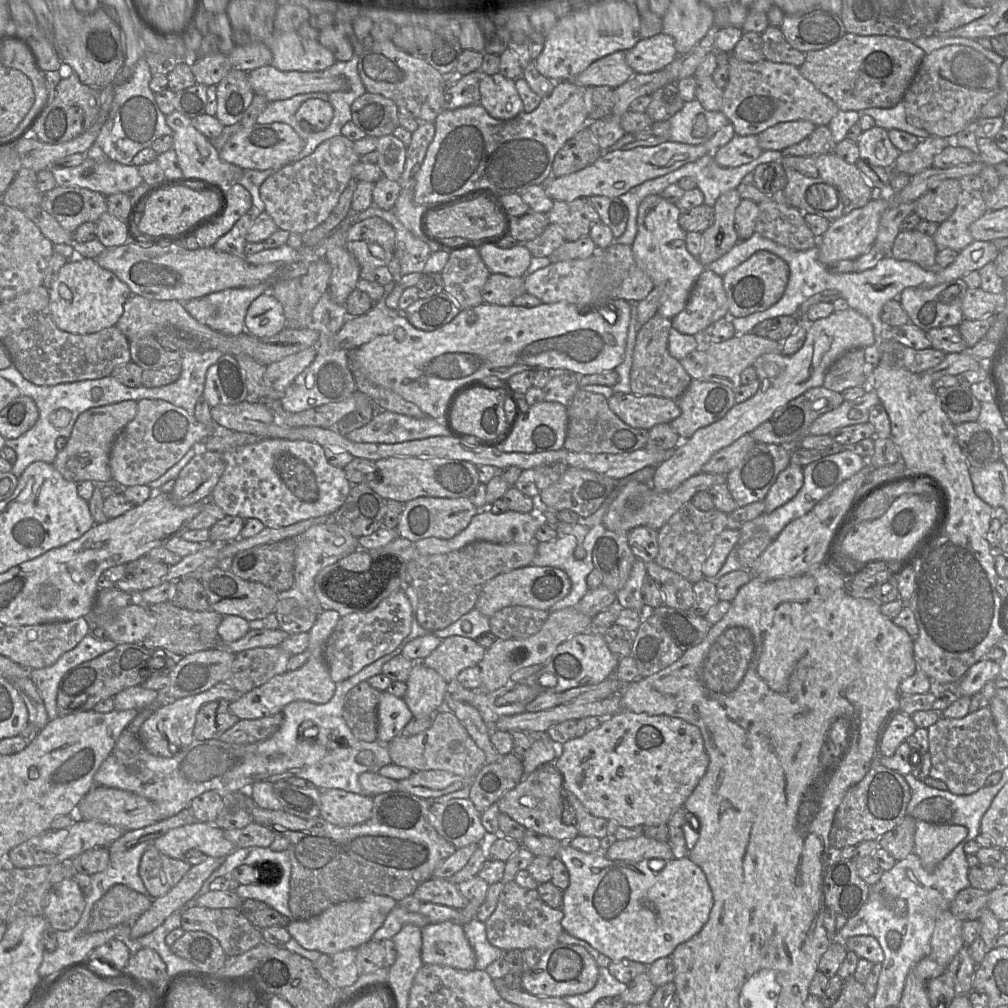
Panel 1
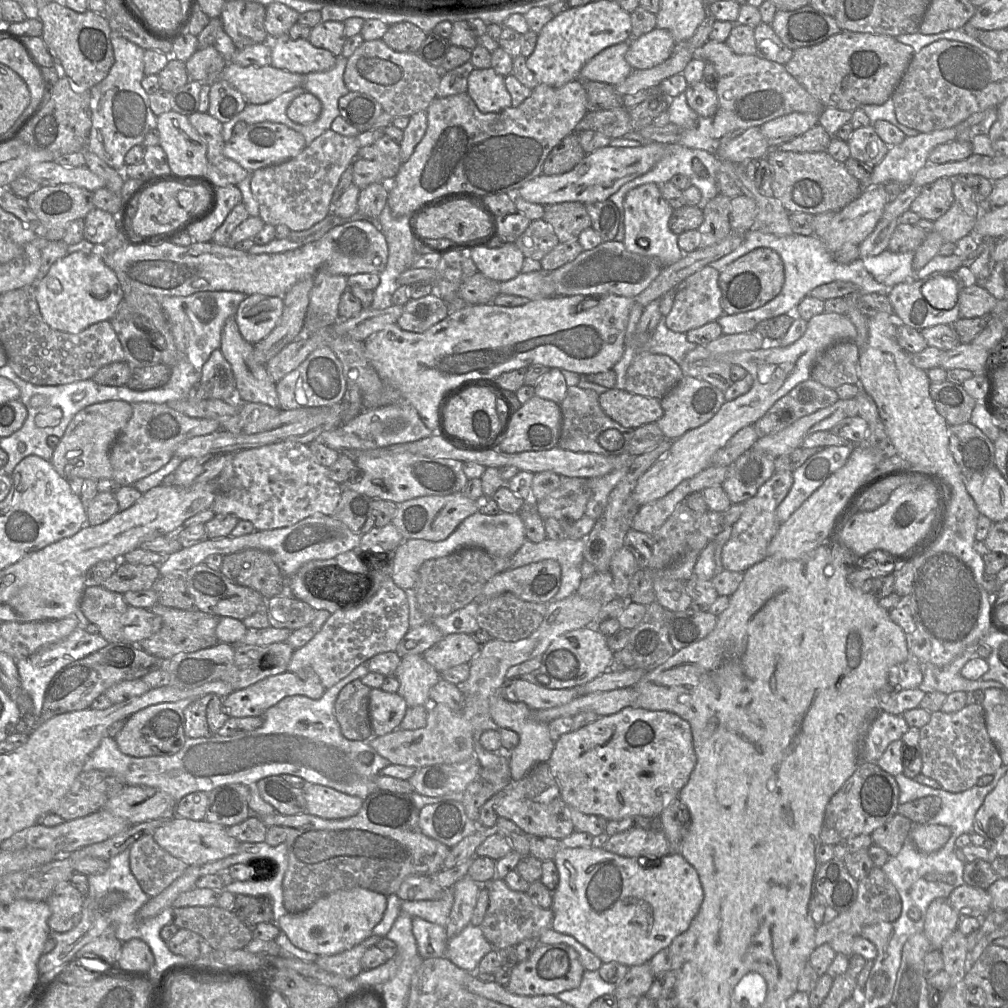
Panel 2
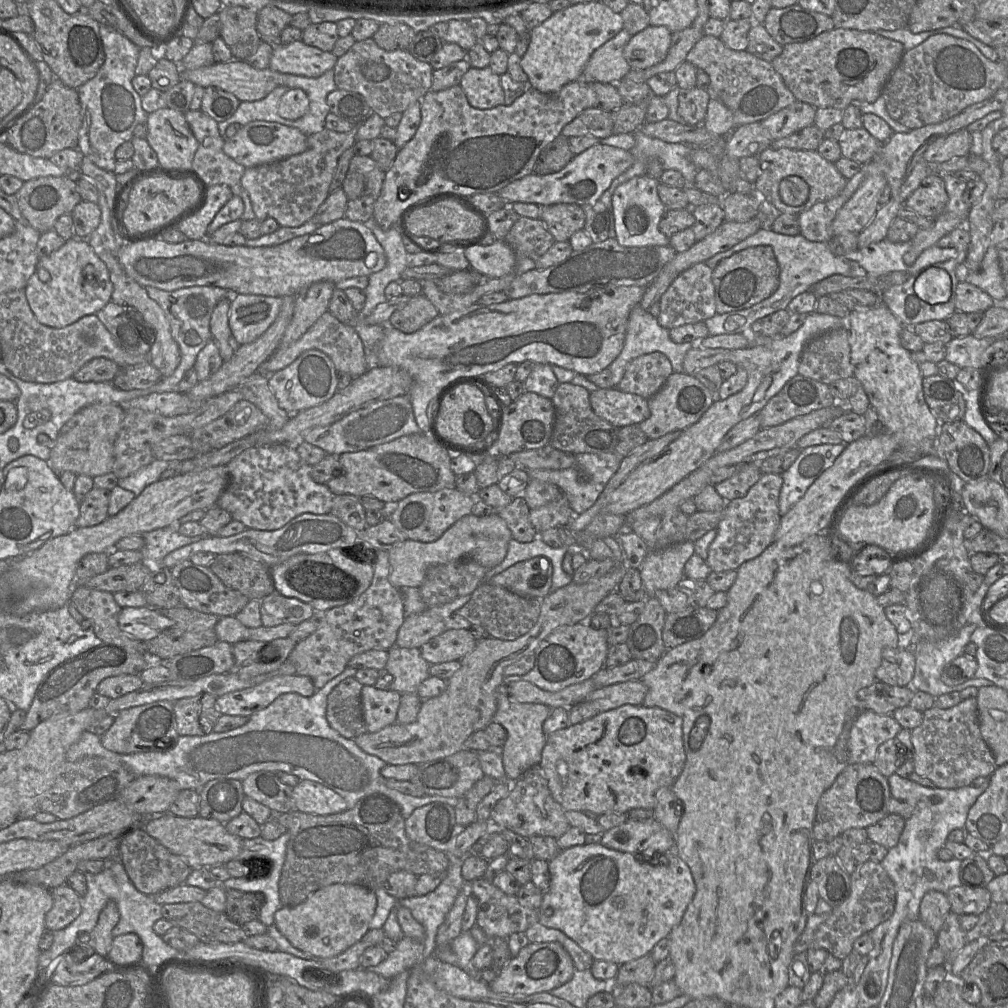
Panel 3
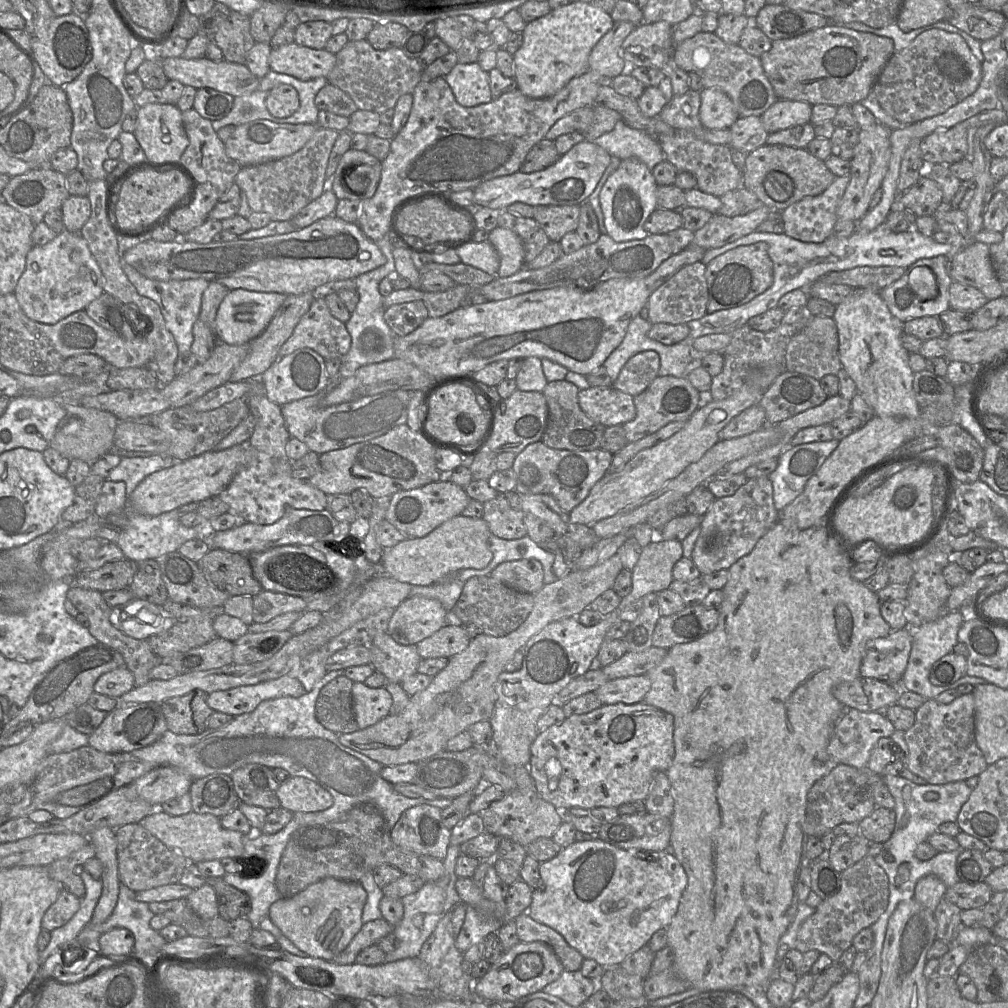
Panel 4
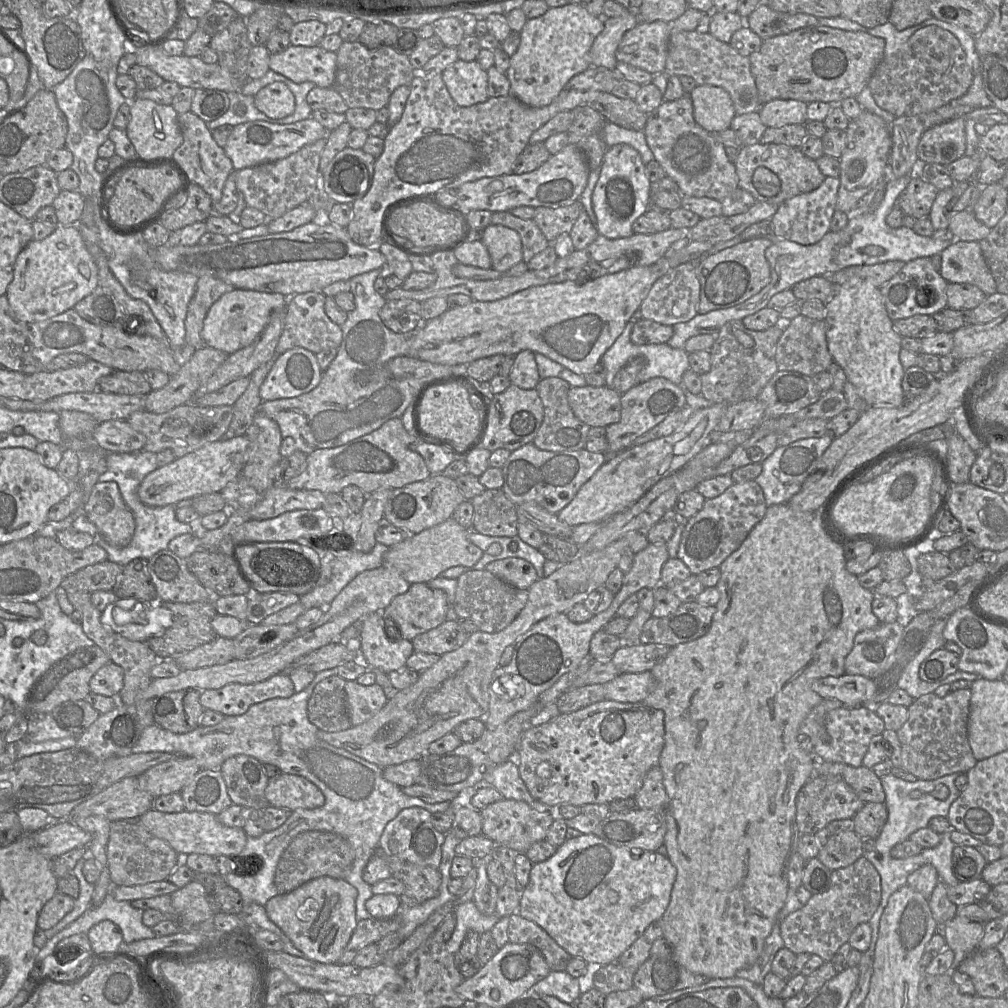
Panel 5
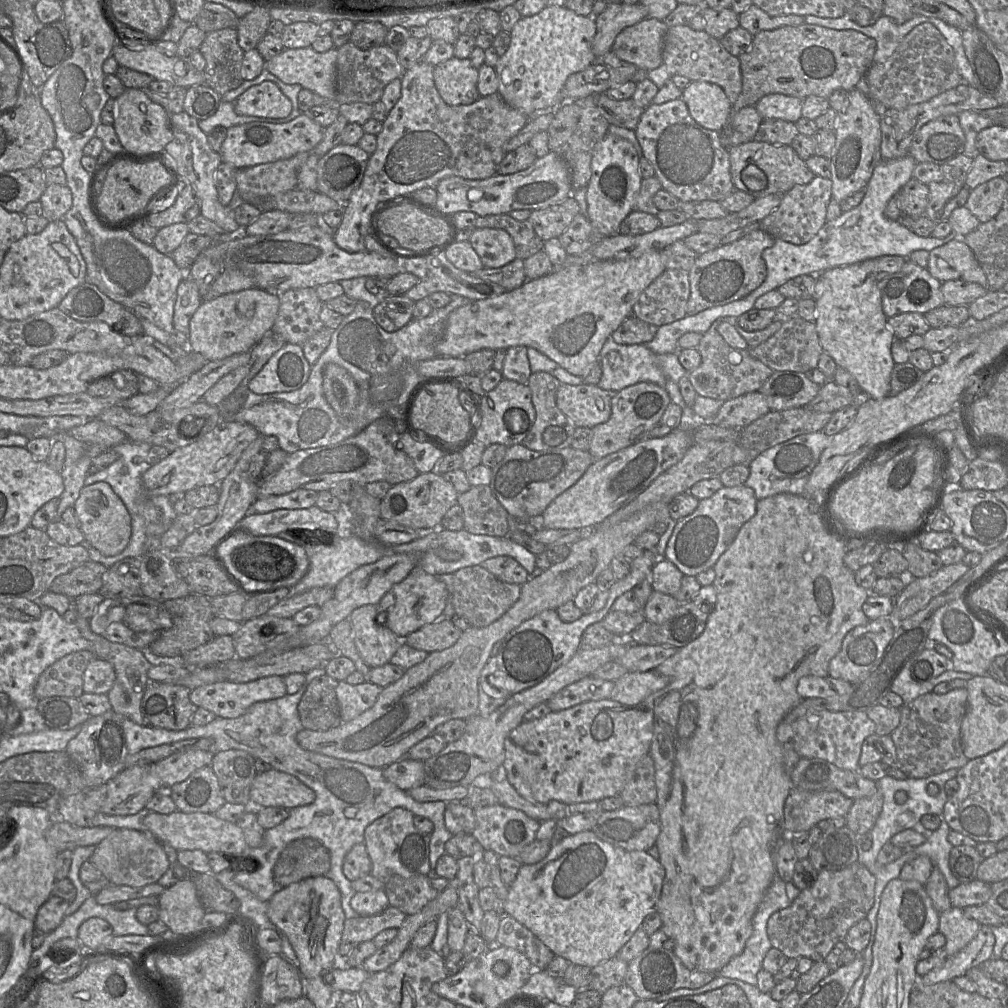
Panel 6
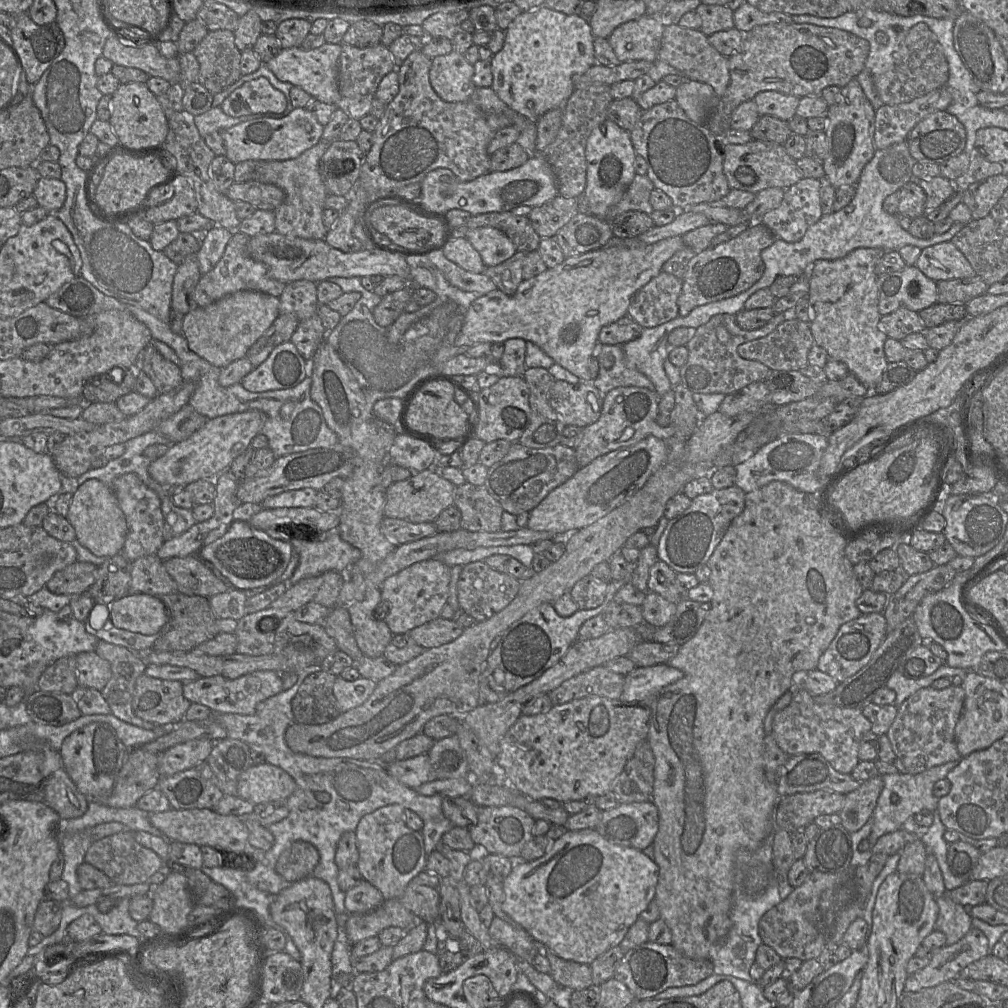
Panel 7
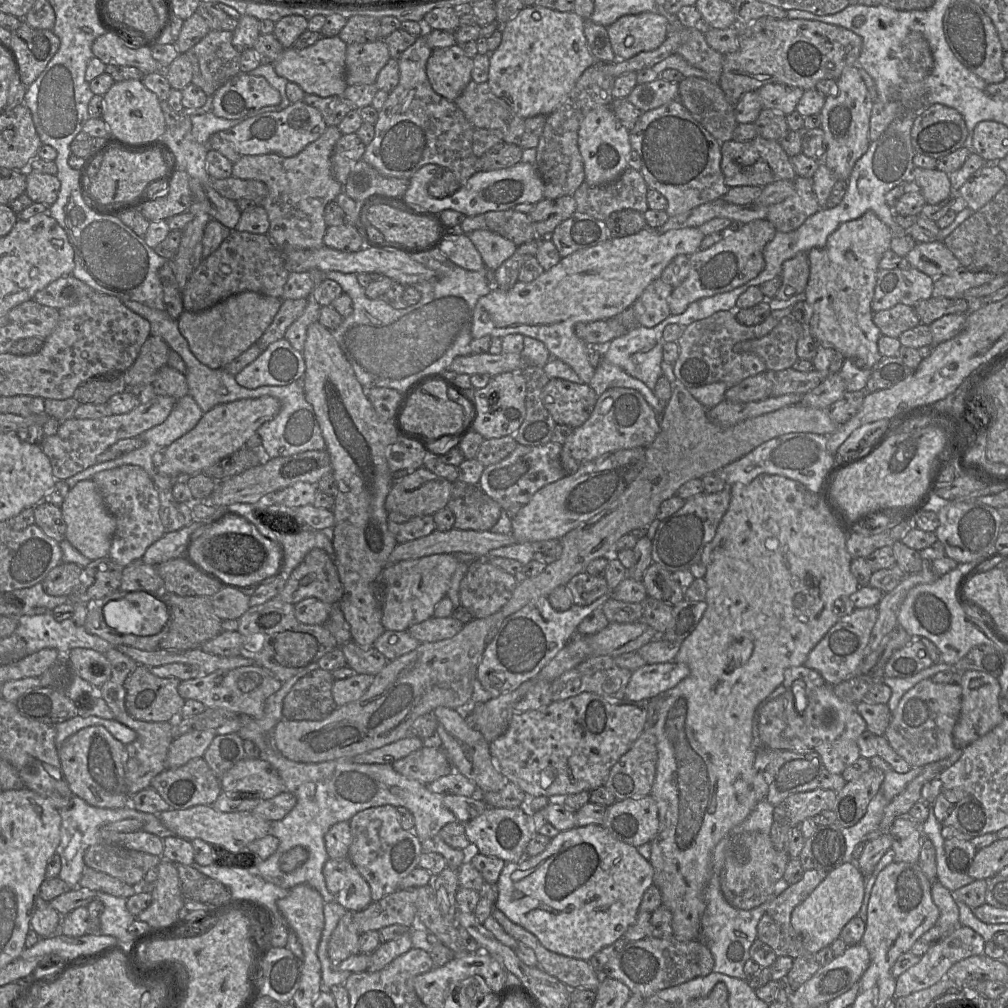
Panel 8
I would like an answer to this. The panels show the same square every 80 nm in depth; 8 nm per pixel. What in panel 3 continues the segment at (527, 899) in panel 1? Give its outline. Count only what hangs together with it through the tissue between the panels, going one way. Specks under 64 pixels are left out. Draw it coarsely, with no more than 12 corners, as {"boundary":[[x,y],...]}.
{"boundary":[[491,880],[466,883],[477,899],[477,925],[507,939],[538,922]]}

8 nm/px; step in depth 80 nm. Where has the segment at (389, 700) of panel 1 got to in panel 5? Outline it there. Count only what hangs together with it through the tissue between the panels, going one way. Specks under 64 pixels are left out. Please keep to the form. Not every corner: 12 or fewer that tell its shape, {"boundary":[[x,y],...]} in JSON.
{"boundary":[[346,681],[352,726],[372,718],[386,704],[377,683]]}

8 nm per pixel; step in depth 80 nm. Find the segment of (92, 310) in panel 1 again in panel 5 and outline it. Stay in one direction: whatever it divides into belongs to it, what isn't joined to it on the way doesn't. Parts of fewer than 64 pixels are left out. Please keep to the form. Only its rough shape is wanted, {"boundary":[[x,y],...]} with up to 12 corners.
{"boundary":[[58,224],[14,263],[16,318],[42,321],[99,285],[75,226]]}

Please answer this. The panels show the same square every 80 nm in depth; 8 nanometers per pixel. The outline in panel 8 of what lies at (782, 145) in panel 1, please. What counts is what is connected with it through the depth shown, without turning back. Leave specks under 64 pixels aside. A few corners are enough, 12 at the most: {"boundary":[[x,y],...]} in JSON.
{"boundary":[[778,83],[756,90],[762,108],[787,116],[804,90]]}

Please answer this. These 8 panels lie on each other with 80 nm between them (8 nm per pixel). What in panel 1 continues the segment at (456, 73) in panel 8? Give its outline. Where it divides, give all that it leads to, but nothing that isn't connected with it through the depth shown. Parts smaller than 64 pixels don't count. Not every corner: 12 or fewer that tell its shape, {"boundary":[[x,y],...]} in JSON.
{"boundary":[[482,76],[479,104],[496,119],[524,112],[514,81]]}

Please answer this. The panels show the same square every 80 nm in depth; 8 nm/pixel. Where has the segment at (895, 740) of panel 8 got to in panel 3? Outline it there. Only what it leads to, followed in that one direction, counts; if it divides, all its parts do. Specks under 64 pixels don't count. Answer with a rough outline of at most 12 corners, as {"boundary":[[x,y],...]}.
{"boundary":[[976,698],[923,712],[914,772],[937,788],[996,769]]}

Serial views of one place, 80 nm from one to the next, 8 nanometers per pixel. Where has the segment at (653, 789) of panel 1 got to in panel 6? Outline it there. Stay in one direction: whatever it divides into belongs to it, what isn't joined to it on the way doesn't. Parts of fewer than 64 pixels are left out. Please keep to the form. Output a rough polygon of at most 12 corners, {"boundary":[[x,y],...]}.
{"boundary":[[644,705],[526,721],[501,774],[530,801],[619,796],[650,755]]}

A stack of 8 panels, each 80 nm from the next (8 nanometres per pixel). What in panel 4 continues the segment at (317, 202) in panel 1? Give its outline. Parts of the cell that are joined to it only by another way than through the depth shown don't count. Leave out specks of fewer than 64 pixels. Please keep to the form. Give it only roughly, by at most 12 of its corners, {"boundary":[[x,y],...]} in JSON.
{"boundary":[[339,132],[235,177],[253,212],[290,221],[326,190]]}

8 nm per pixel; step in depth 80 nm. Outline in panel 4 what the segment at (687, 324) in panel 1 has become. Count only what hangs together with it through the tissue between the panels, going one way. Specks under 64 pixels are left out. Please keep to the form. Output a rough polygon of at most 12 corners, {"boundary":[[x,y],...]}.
{"boundary":[[689,264],[654,290],[652,324],[707,314],[706,265]]}

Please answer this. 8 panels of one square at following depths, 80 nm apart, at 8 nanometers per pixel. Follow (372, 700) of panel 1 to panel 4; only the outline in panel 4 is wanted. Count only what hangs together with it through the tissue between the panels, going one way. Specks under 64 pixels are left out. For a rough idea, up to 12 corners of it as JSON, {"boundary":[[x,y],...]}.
{"boundary":[[344,675],[322,687],[318,722],[338,735],[360,729],[353,683]]}

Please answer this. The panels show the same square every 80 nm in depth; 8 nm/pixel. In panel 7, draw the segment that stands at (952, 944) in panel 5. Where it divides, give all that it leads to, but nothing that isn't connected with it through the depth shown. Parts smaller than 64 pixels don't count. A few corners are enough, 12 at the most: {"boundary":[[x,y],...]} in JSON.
{"boundary":[[948,892],[936,898],[935,929],[952,945],[972,928],[968,909]]}

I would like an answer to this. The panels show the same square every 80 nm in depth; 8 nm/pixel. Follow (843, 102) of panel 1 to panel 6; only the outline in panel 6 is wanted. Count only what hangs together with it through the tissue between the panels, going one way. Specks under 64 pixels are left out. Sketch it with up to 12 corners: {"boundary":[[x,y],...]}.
{"boundary":[[813,24],[753,36],[731,116],[856,88],[877,43]]}

